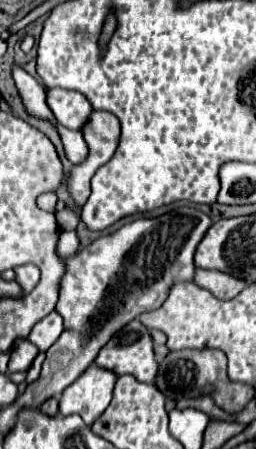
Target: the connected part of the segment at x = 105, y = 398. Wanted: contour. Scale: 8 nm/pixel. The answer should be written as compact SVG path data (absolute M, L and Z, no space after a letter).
M92 363L60 397L60 415L78 413L92 425L110 405L118 375Z

